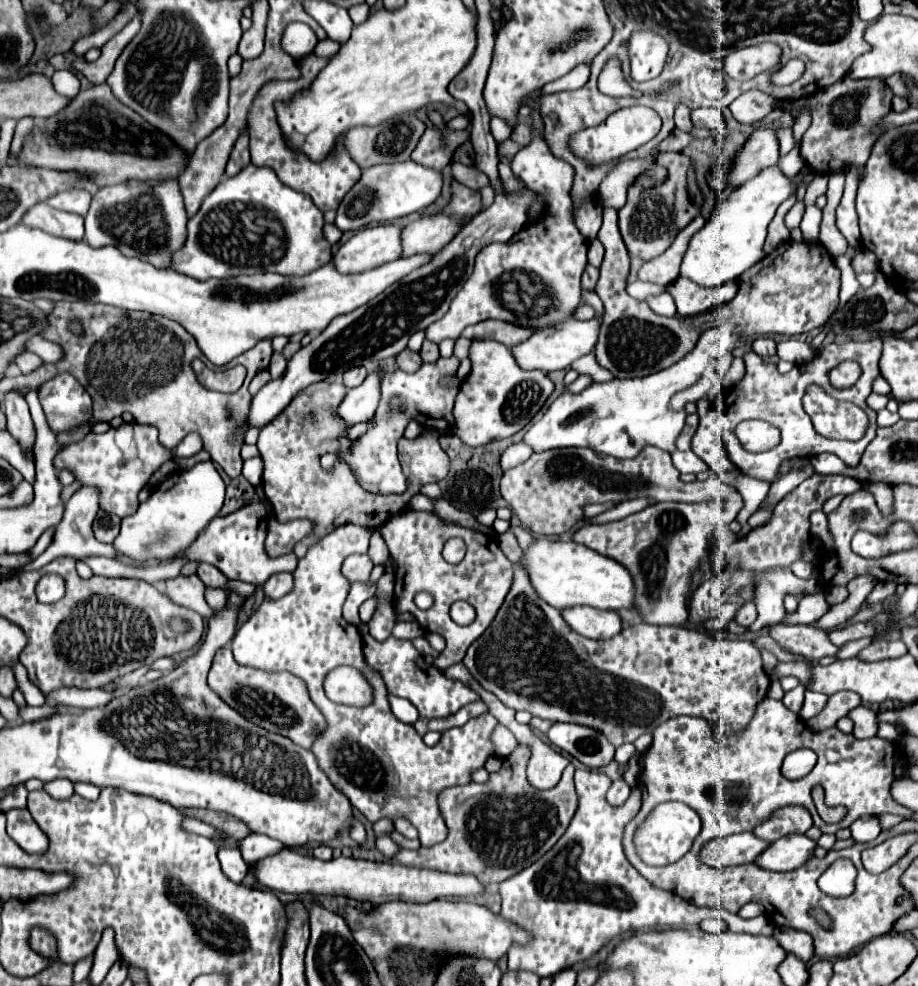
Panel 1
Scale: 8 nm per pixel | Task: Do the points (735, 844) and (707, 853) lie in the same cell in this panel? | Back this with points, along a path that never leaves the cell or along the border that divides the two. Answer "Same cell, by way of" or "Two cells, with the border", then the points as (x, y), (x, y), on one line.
Same cell, by way of (721, 850)

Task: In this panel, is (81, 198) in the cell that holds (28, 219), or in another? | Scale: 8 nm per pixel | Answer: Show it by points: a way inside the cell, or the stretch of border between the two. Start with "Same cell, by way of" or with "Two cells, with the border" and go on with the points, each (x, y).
Two cells, with the border (47, 202), (54, 209), (75, 213), (85, 218)

